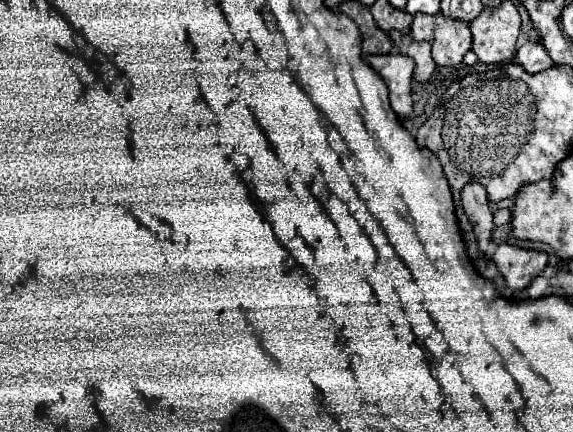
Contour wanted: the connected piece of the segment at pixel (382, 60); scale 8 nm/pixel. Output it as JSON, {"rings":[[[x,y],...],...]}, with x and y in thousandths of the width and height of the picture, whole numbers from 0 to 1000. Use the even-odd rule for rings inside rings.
{"rings":[[[682,120],[682,125],[637,130],[637,144],[644,144],[644,153],[651,153],[672,185],[679,204],[682,250],[696,269],[714,269],[721,259],[721,231],[717,231],[717,185],[724,162],[721,139],[707,125]]]}

